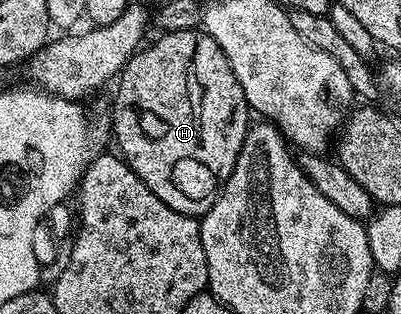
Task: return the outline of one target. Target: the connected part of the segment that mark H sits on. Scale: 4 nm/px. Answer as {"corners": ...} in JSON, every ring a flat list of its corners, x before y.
{"corners":[[203,29,170,31,159,37,161,39,154,40,152,44,149,42,143,49,137,50,136,54,128,60,124,70,120,72,118,82,115,84,115,87,117,86,116,100,112,103,112,131,116,134,116,143,120,146,118,151,124,162,147,185,150,193,154,193,154,197,158,197,158,201,166,201,166,205,170,205,170,209,183,215,202,217,214,205,224,180,230,177,230,173,238,161,242,141,250,126,250,118,248,119,250,108,242,93,242,85,238,85,238,77,234,77,234,69,230,69,230,61,226,61,226,53,222,53,218,41,214,41,214,37,210,37,207,31]]}

